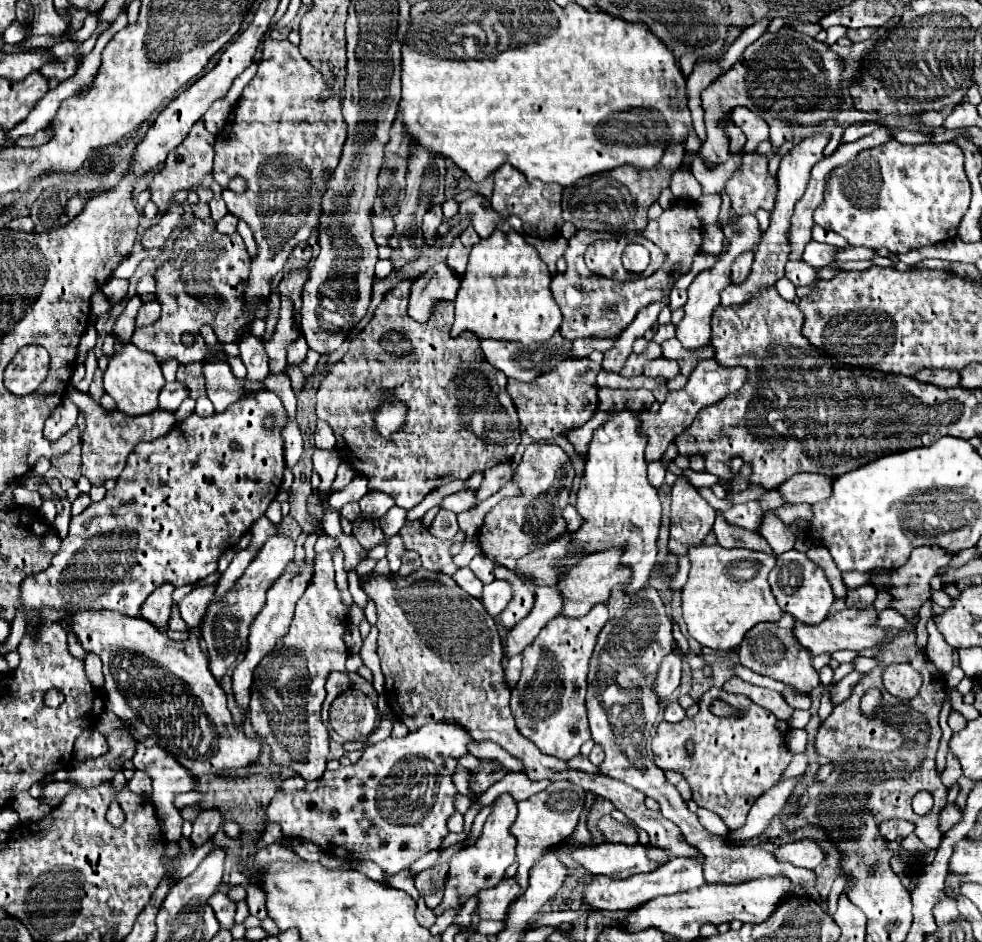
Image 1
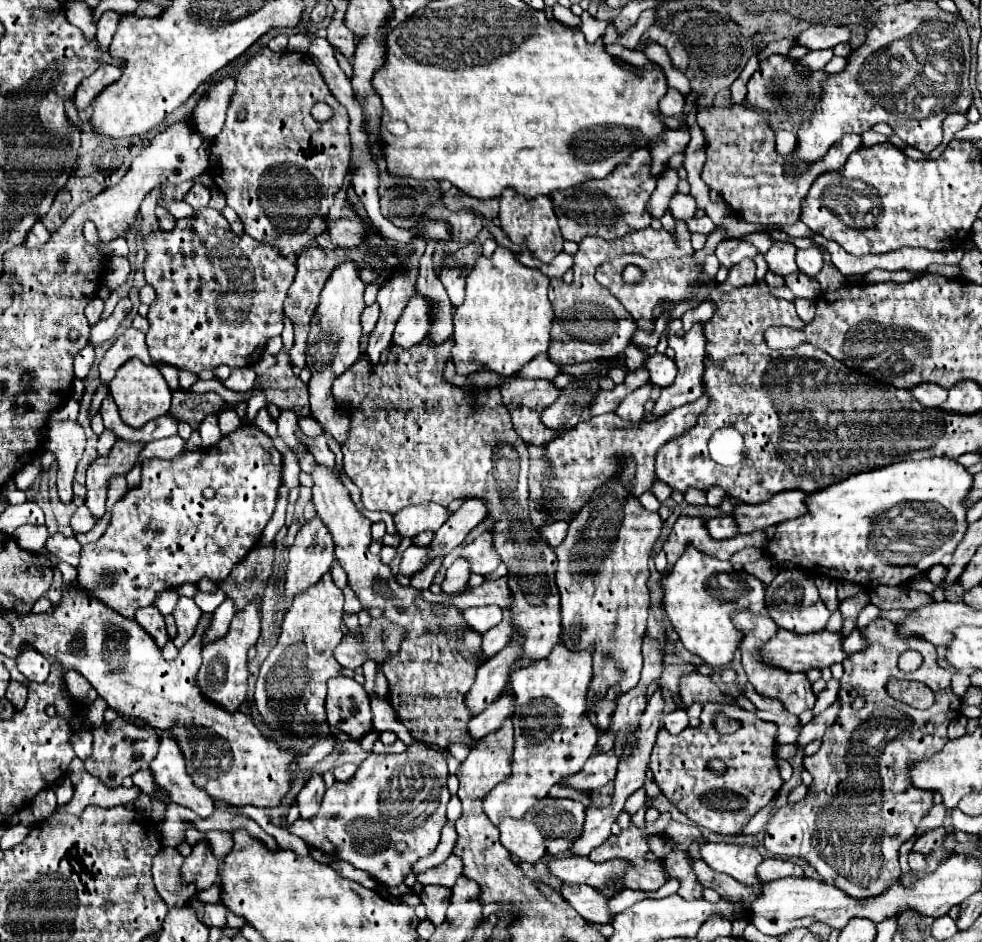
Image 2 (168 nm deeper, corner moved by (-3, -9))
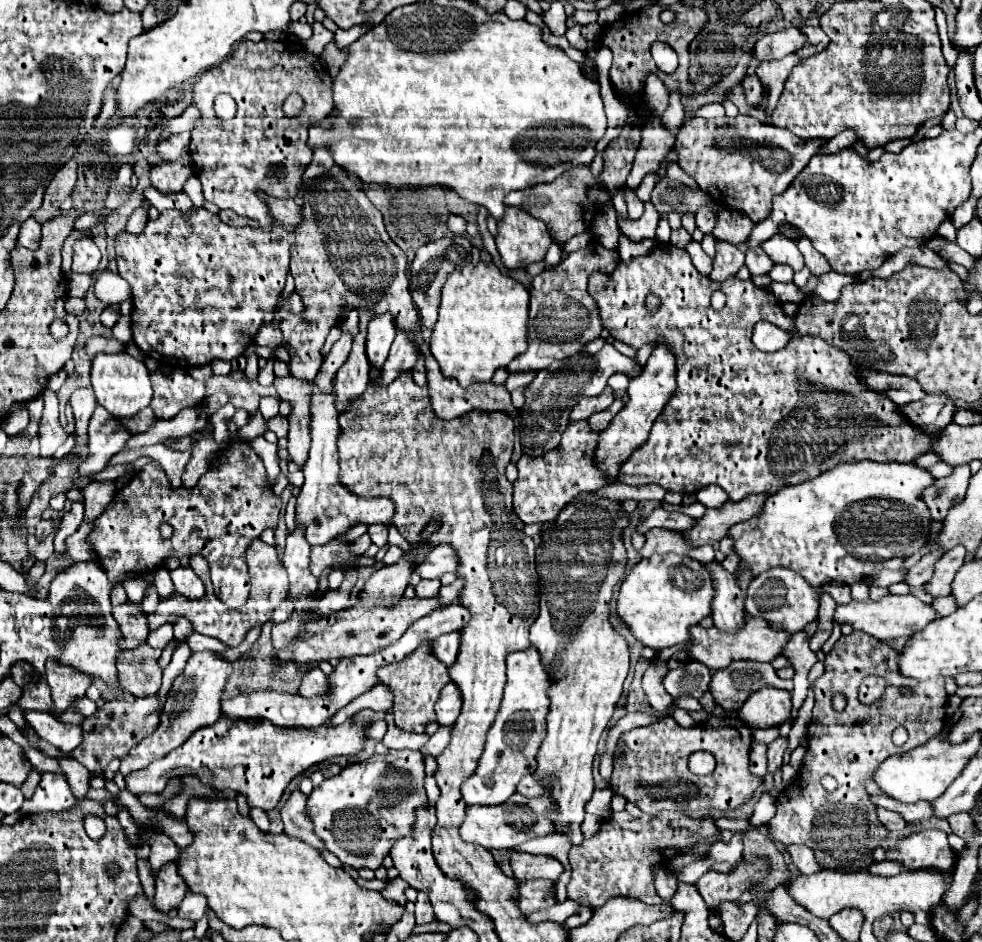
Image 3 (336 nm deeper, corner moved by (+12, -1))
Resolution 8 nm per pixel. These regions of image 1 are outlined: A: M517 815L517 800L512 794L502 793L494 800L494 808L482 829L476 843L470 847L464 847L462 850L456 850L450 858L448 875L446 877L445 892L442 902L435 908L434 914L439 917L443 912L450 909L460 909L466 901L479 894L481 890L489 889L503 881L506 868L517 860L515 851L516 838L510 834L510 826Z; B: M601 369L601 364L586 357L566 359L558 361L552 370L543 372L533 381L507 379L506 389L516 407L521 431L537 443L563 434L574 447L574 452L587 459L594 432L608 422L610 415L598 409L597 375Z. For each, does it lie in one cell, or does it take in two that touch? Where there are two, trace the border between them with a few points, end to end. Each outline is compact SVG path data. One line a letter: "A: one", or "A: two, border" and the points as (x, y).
A: one
B: two, border (598, 411), (581, 425), (567, 429), (562, 433)

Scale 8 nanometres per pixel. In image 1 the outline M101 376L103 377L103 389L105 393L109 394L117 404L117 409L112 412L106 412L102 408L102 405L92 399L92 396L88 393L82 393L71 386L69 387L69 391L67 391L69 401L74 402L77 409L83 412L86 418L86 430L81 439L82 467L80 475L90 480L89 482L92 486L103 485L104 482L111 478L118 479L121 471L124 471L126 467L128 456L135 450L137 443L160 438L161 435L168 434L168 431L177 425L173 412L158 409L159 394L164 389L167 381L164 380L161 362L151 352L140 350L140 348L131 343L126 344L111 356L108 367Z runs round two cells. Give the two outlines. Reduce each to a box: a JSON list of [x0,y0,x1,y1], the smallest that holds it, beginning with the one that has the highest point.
[[101,343,167,417],[67,387,177,486]]

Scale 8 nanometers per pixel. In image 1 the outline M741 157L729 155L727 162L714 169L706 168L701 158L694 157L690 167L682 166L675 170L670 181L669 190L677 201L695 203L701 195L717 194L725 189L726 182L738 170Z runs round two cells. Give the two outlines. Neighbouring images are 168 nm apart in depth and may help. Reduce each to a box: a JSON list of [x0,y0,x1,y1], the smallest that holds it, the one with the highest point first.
[[689,155,741,195],[669,166,702,203]]

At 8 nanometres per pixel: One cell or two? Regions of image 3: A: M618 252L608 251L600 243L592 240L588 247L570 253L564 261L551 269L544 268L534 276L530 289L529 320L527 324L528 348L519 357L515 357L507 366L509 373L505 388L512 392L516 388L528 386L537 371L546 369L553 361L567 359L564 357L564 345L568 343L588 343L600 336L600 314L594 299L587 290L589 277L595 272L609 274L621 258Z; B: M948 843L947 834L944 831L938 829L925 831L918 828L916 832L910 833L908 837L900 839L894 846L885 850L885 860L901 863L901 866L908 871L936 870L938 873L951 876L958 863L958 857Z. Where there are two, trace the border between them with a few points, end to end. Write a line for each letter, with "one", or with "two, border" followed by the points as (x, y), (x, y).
A: two, border (536, 371), (521, 370), (509, 375)
B: one

